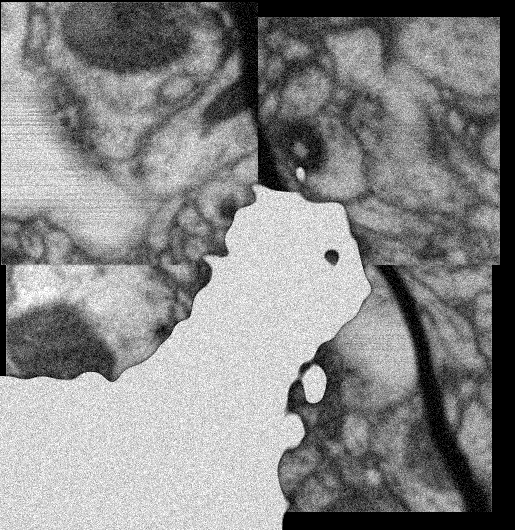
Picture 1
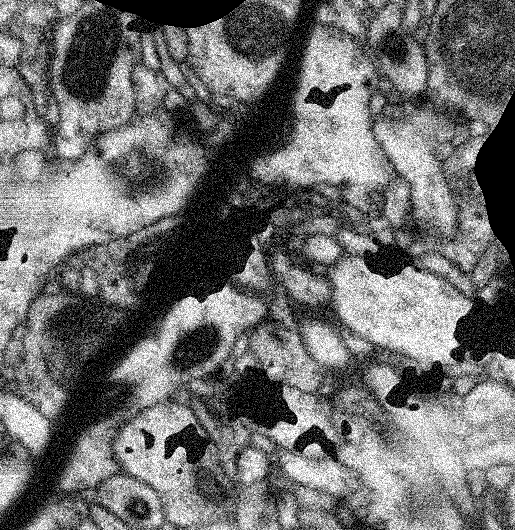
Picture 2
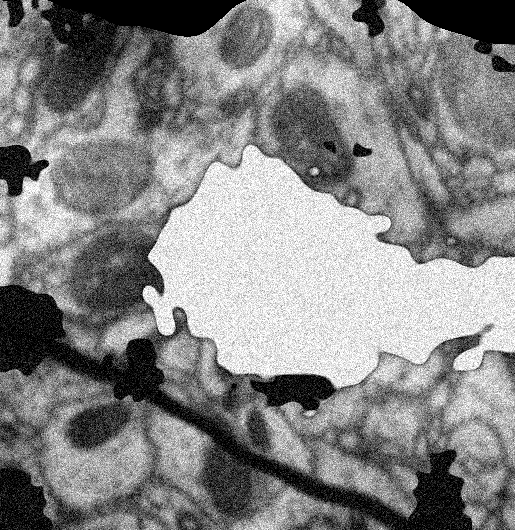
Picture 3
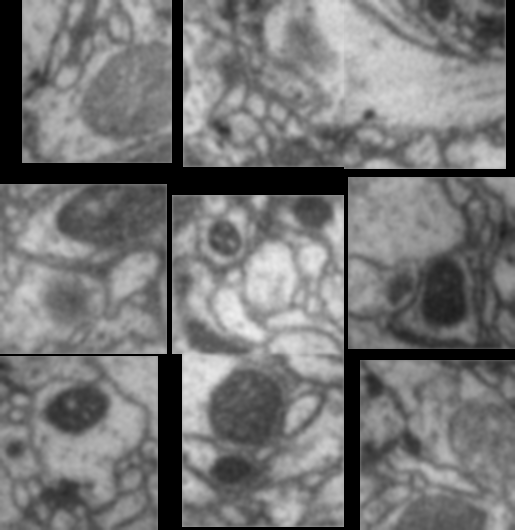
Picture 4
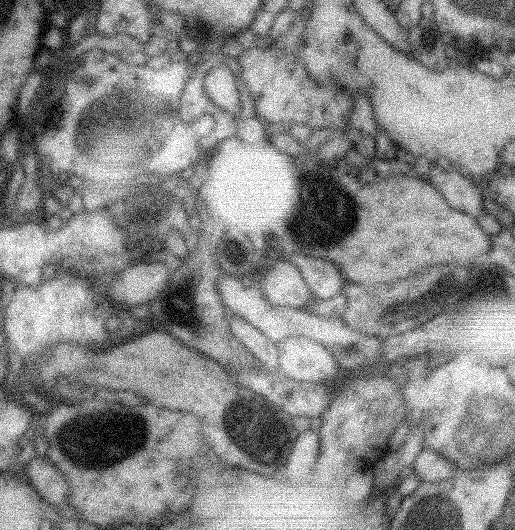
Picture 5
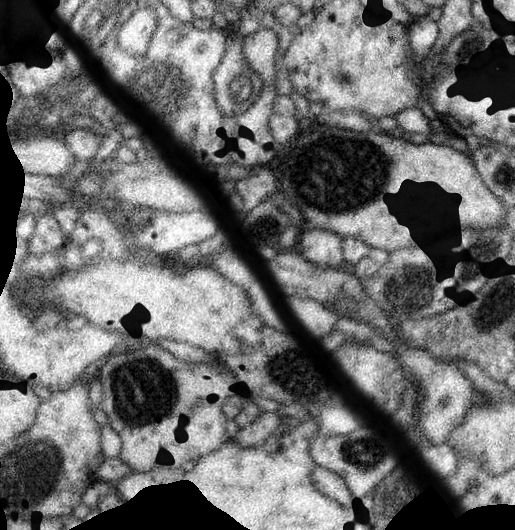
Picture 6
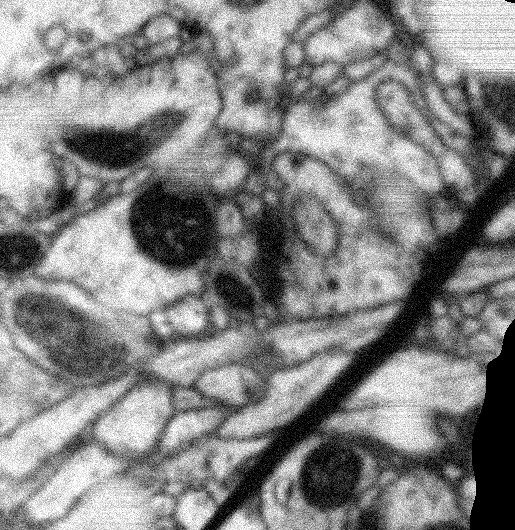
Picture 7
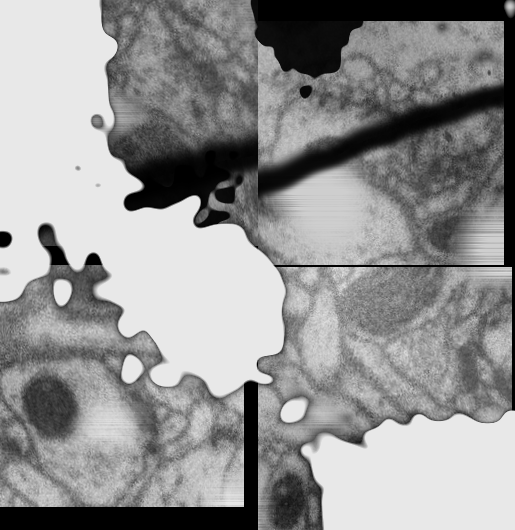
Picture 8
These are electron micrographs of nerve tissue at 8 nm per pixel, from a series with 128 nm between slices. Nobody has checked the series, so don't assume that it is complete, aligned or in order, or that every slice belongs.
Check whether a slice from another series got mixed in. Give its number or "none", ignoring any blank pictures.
none

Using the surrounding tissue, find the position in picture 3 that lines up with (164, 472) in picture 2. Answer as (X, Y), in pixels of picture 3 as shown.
(206, 479)

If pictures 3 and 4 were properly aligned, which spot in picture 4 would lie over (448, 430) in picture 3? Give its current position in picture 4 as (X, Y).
(506, 302)

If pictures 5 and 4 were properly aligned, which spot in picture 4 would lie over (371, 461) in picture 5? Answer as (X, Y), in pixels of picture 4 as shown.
(375, 447)

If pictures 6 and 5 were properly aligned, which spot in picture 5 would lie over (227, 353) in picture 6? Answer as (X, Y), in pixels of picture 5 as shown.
(180, 403)

